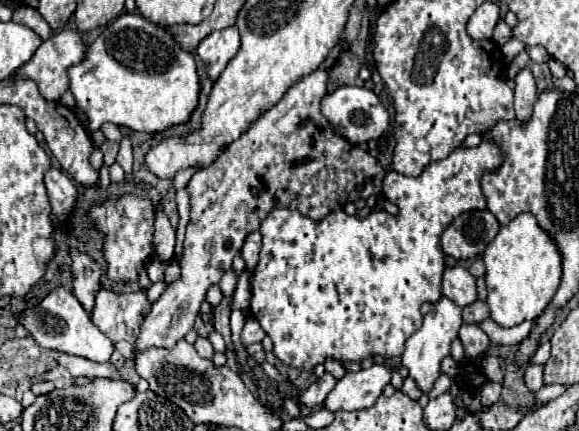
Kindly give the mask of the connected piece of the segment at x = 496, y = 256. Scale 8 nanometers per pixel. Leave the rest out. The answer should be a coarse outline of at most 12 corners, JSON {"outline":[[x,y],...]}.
{"outline":[[531,212],[485,248],[487,304],[503,326],[533,320],[563,274]]}

